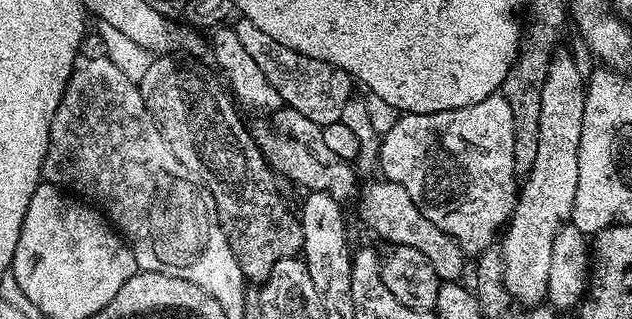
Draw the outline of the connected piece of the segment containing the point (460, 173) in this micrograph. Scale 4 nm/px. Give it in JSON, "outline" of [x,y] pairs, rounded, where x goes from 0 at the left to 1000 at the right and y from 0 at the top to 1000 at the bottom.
{"outline":[[[786,292],[769,304],[769,317],[737,329],[731,342],[712,342],[679,361],[634,357],[623,398],[600,439],[598,536],[608,545],[603,552],[612,571],[642,592],[642,605],[649,605],[649,630],[655,630],[655,643],[661,643],[661,655],[668,655],[674,683],[687,693],[687,705],[693,705],[693,718],[699,718],[699,730],[706,730],[720,762],[726,762],[728,784],[734,790],[736,803],[756,806],[786,759],[794,715],[810,680],[810,658],[816,652],[820,552],[813,517],[813,354],[807,354],[807,329],[797,310],[796,295]]]}

